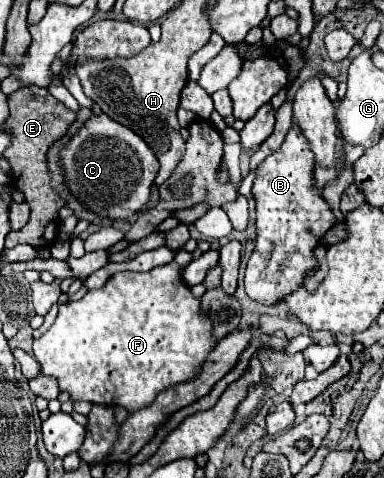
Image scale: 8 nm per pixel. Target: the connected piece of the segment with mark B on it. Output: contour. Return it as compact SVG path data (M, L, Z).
M297 125L289 129L281 149L271 153L257 167L253 183L253 197L257 203L257 241L245 269L245 291L259 303L271 305L303 285L305 273L317 265L313 249L335 225L335 215L329 211L311 179L313 167L315 157L311 157L311 147Z

